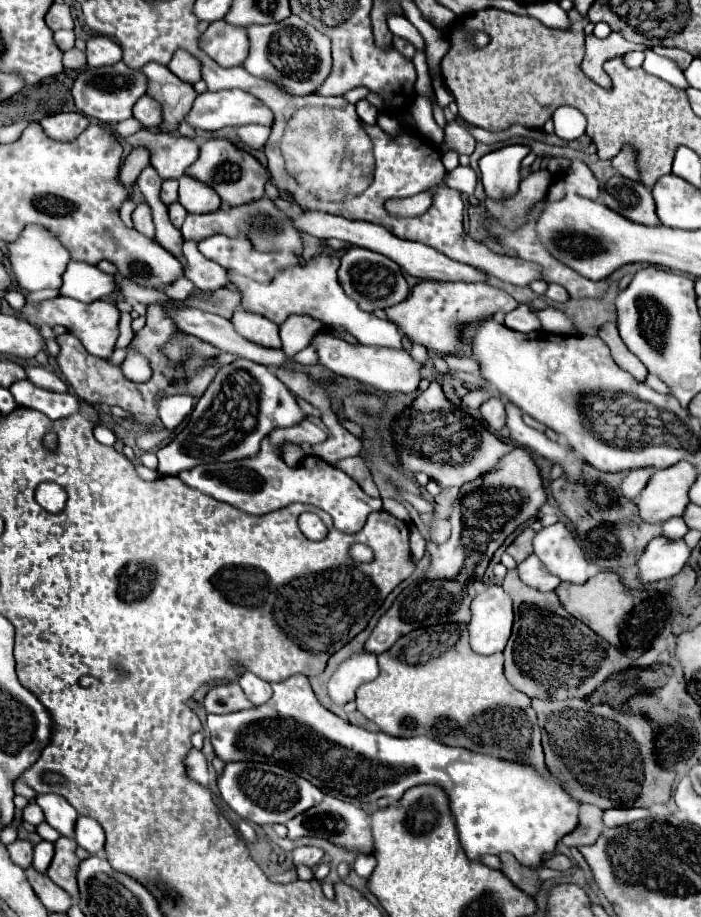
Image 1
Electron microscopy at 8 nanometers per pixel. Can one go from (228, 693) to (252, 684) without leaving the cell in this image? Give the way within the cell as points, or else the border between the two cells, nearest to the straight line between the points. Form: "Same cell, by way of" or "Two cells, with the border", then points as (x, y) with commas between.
Two cells, with the border (237, 679), (237, 682), (240, 684), (240, 687), (242, 687), (242, 689), (244, 690), (246, 697), (253, 703), (253, 706)

